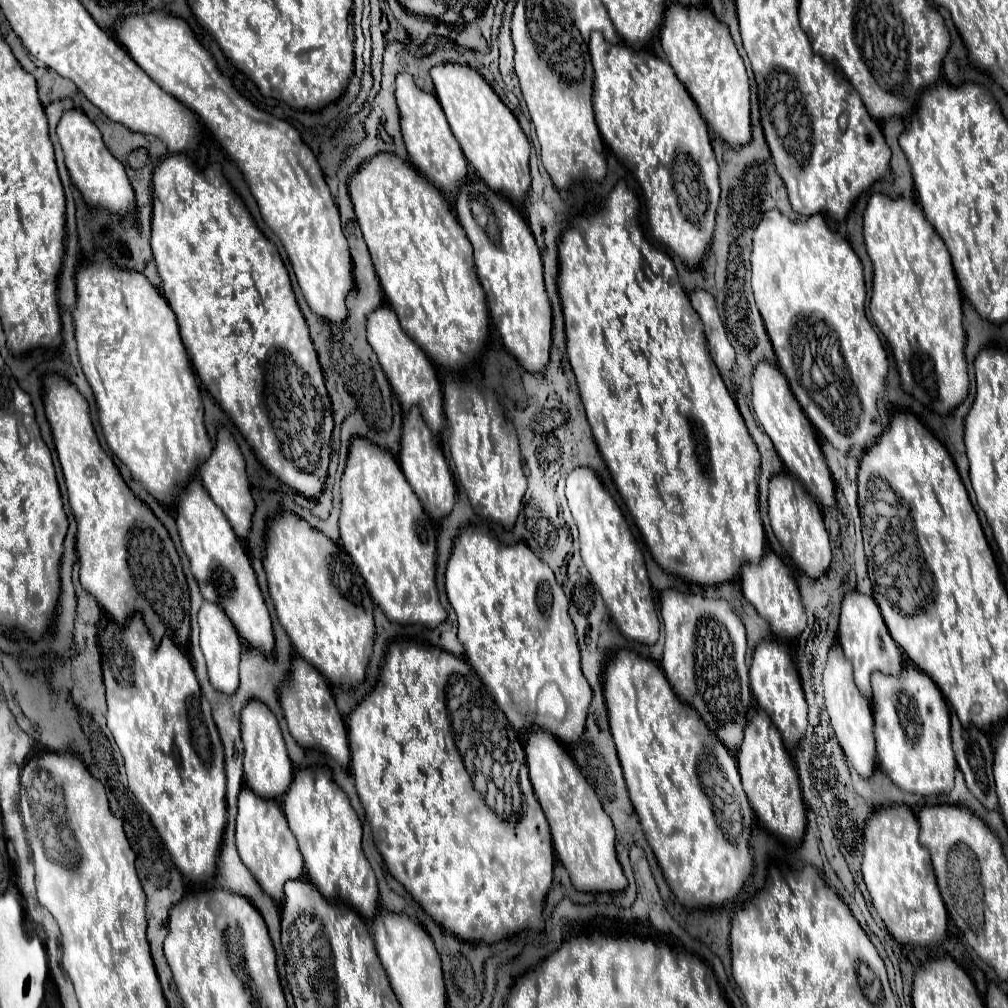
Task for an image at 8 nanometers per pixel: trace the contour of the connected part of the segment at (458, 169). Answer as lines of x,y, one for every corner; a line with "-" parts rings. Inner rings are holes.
407,72
397,74
395,96
397,96
399,112
401,112
401,132
403,132
403,140
405,140
411,164
417,168
417,172
421,172
421,176
425,176
443,194
455,192
459,184
465,180
469,166
467,166
467,160
461,152
457,138
453,136
447,124
443,110
439,108
437,98
417,88
413,78

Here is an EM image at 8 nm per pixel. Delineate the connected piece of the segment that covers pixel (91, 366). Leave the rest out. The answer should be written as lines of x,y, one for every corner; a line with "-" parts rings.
97,252
95,258
77,272
77,304
75,304
75,310
73,310
73,320
75,320
75,338
77,338
77,350
79,350
81,368
83,368
85,376
87,376
87,382
93,388
93,394
95,394
95,400
97,400
97,408
99,408
99,422
101,422
101,428
103,428
103,434
105,434
105,440
107,440
111,452
129,468
133,480
137,480
159,504
165,504
165,506
171,504
177,488
183,482
187,482
187,478
197,470
197,466
211,452
211,440
209,440
209,434
207,434
205,422
203,422
203,402
201,402
197,378
195,378
195,372
191,368
187,350
185,350
185,346
181,342
179,326
177,326
177,320
175,320
175,314
173,314
171,306
157,292
157,288
151,286
151,282
143,274
125,270
121,266
115,266
103,252

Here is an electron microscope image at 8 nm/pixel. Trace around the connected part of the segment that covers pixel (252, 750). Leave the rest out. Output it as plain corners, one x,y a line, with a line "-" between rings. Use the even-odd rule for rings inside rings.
247,702
241,712
241,736
245,744
243,770
247,788
251,788
257,796
279,800
293,780
293,766
287,756
287,748
275,714
261,702

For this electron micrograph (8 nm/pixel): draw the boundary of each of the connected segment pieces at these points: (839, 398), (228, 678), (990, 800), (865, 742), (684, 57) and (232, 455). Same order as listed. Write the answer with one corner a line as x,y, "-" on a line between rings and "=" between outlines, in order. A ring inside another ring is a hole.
771,210
753,230
751,286
773,344
777,364
785,372
789,388
811,424
841,452
849,452
853,446
871,448
883,430
877,414
877,398
885,388
887,352
865,316
867,292
863,266
851,244
839,234
831,232
823,216
809,216
803,222
793,222
779,210
-
805,348
809,348
811,356
809,370
803,370
801,366
-
813,380
819,384
819,388
813,388
=
207,600
203,602
199,610
199,640
201,640
201,650
207,660
207,672
209,672
209,682
213,688
217,688
225,696
233,696
237,692
237,672
239,672
239,656
241,656
241,638
231,624
231,620
225,616
225,612
217,604
209,604
=
951,714
951,736
955,760
965,776
969,792
987,808
997,808
997,794
993,782
993,748
987,736
975,728
965,730
955,716
=
833,646
829,650
829,658
825,664
823,672
823,696
825,696
825,706
831,718
831,726
835,730
837,742
843,748
847,762
855,768
855,772
861,778
869,778
873,770
877,768
875,764
875,738
873,738
873,712
869,708
869,702
861,696
853,682
853,672
849,668
849,662
845,660
841,646
=
671,4
665,12
665,22
661,28
661,46
675,70
675,76
695,100
709,130
731,146
747,144
751,140
749,78
729,28
707,8
685,8
681,4
=
221,428
217,432
215,448
213,448
211,456
201,464
199,474
201,474
203,486
207,488
209,496
223,510
223,514
227,516
231,528
239,536
239,540
247,540
249,530
251,530
251,518
253,518
253,512
255,512
255,500
251,496
251,488
249,488
249,480
247,480
247,472
245,472
243,454
241,454
237,442
233,440
233,436
227,430

